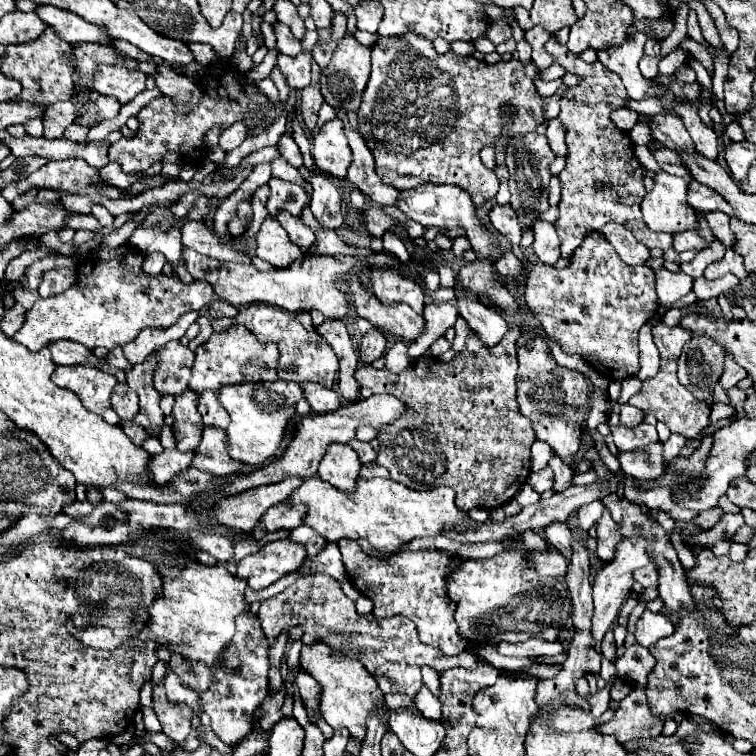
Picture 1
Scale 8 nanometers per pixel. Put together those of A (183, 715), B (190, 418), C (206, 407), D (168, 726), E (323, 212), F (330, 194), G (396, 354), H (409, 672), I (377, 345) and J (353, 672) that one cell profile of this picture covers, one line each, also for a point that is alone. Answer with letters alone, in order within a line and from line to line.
A D
B
C
E F
G
H
I
J

